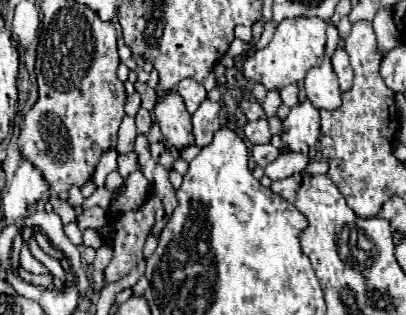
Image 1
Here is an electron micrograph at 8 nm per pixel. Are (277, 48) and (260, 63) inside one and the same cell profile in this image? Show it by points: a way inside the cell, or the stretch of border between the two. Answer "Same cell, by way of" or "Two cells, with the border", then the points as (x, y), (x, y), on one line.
Same cell, by way of (277, 68)

